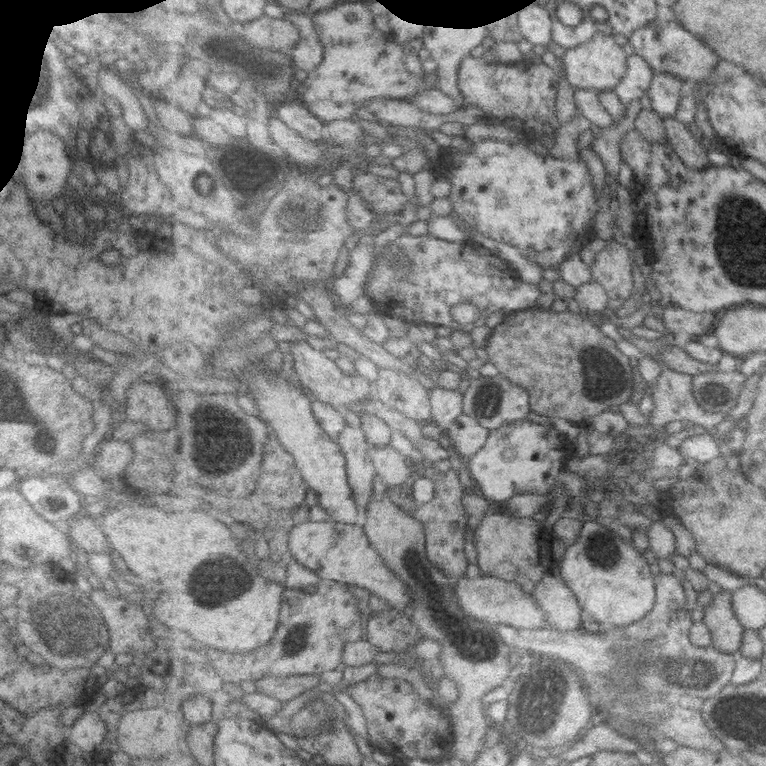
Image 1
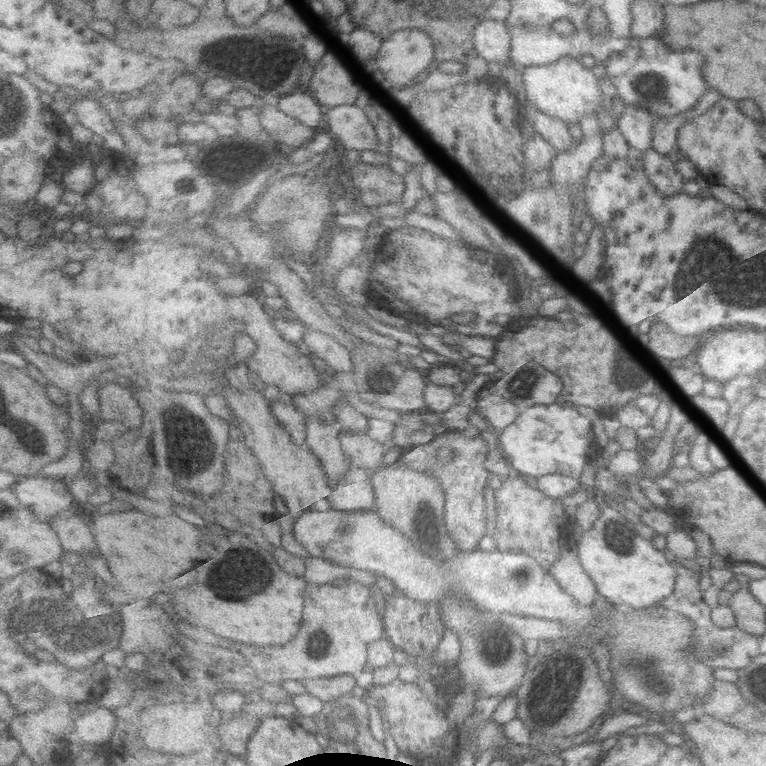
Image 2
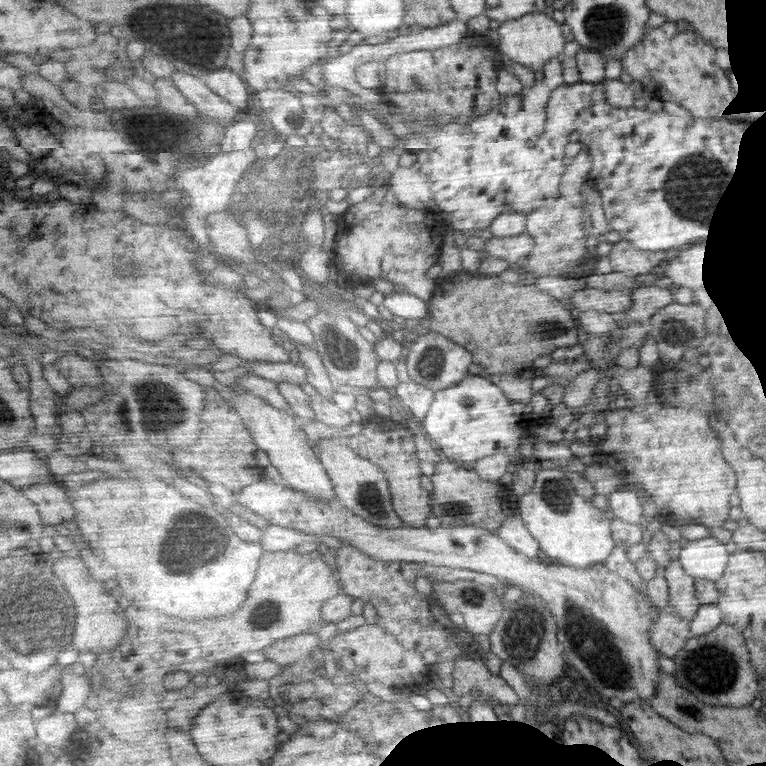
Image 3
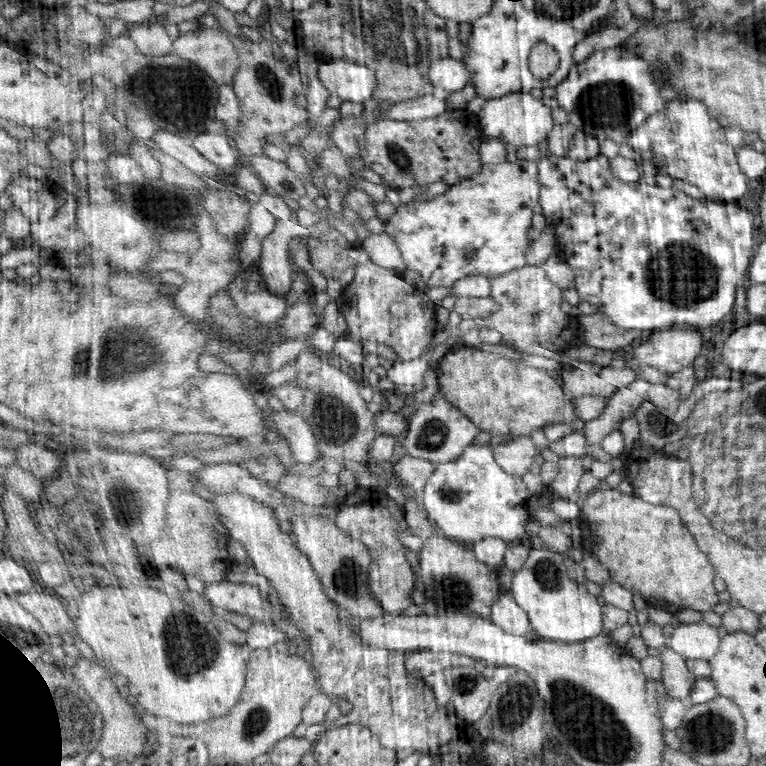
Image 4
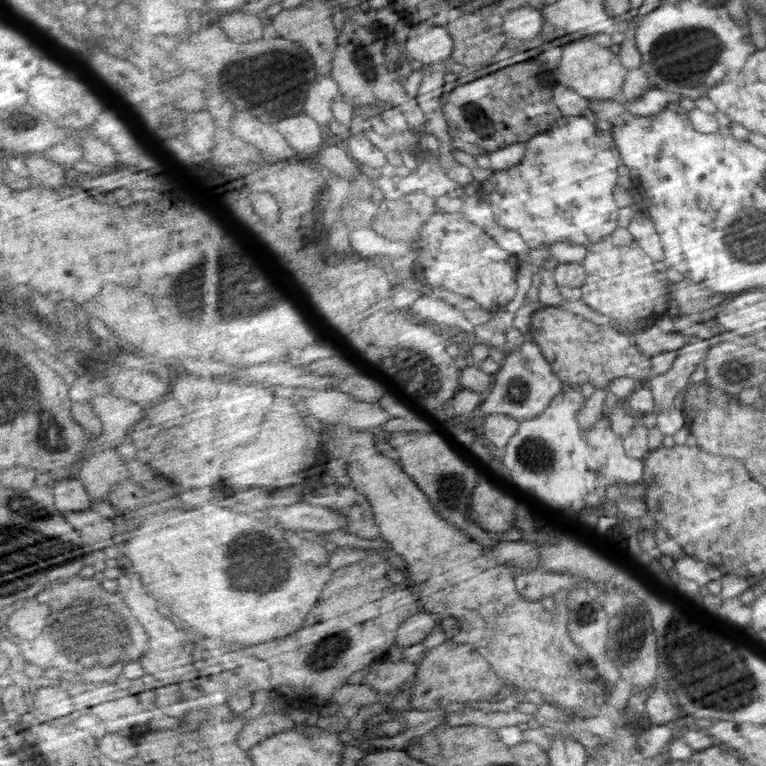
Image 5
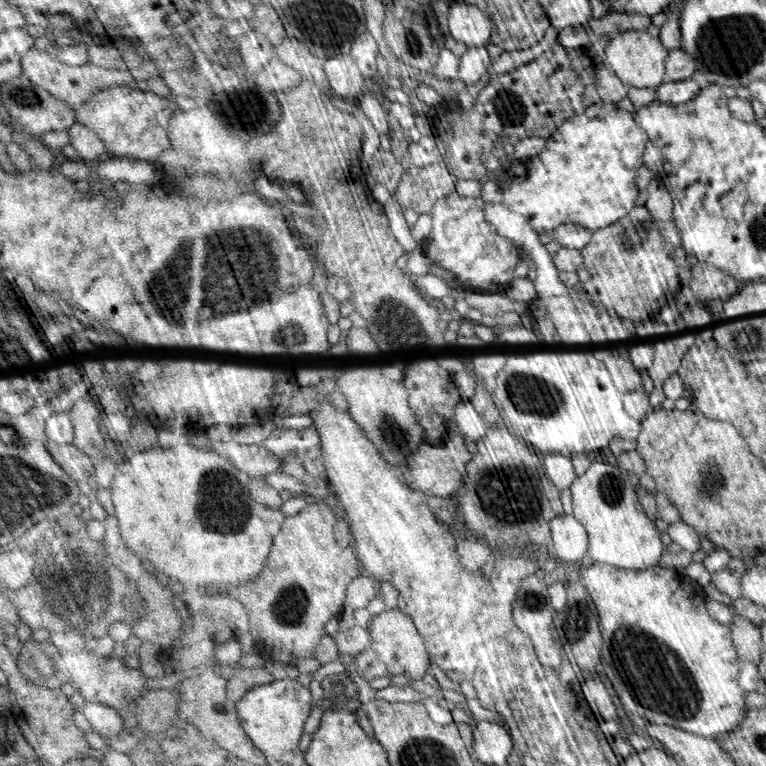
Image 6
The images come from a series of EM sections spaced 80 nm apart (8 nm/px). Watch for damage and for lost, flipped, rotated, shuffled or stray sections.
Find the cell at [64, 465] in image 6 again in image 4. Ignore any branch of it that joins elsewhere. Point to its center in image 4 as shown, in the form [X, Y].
[52, 615]

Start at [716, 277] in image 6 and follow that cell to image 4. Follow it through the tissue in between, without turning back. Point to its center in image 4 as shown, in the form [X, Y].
[602, 333]

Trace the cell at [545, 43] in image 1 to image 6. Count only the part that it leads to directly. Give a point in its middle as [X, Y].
[568, 9]

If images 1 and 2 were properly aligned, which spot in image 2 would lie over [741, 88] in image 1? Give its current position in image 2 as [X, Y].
[721, 115]

